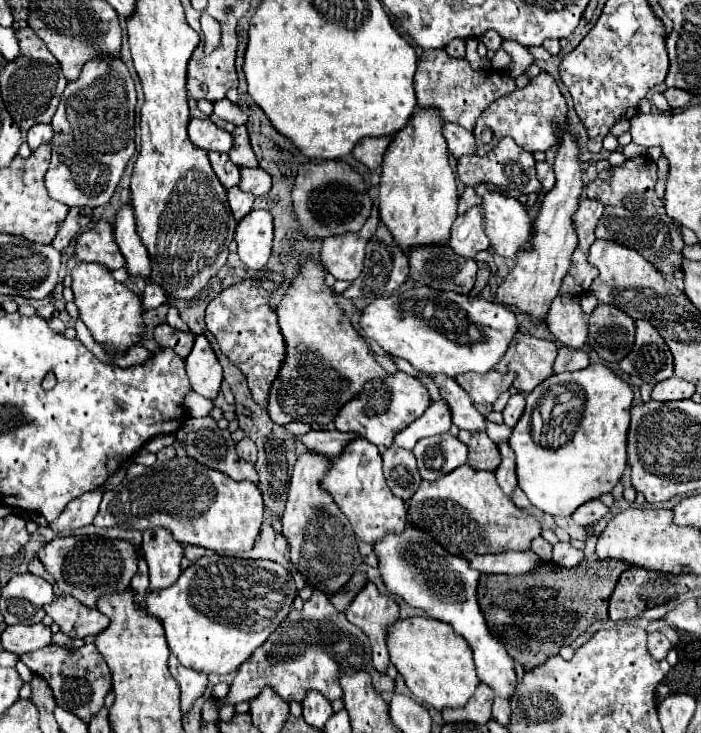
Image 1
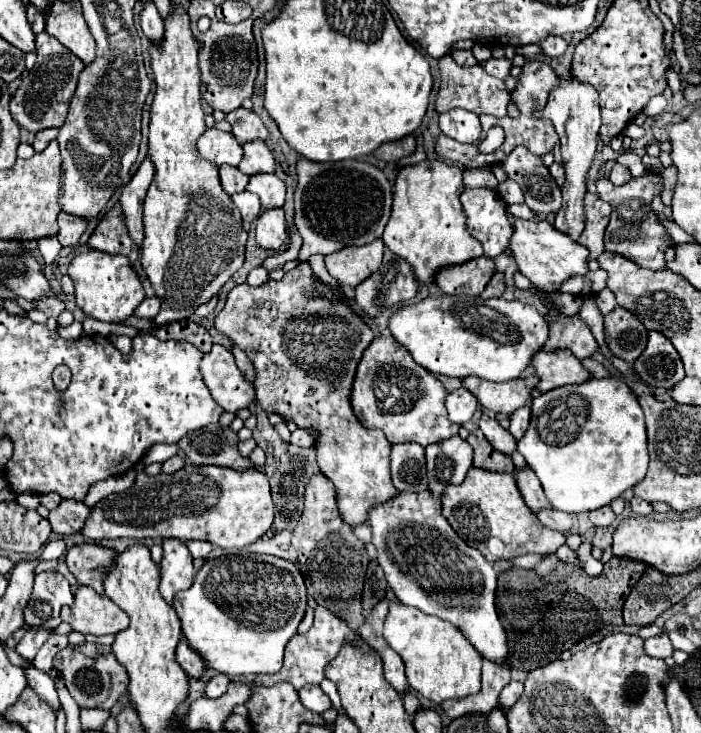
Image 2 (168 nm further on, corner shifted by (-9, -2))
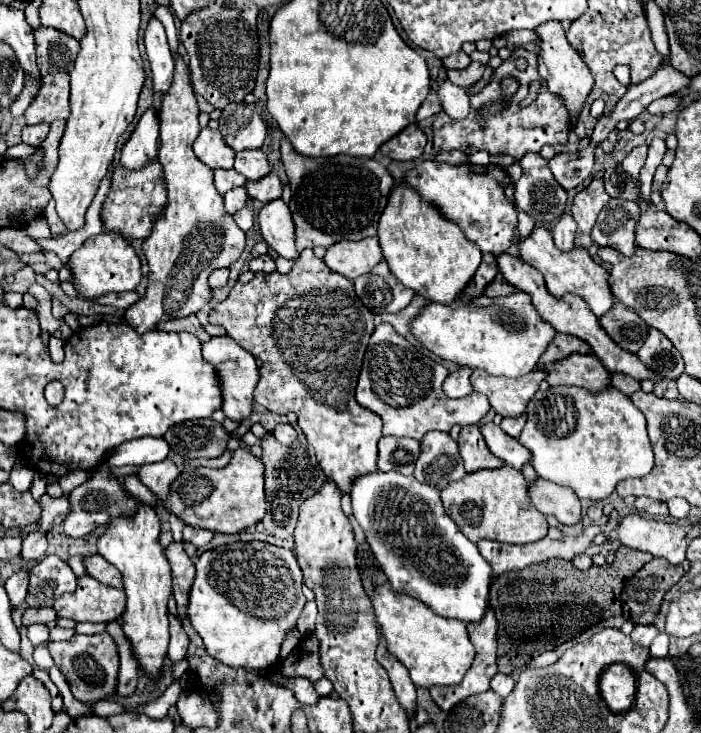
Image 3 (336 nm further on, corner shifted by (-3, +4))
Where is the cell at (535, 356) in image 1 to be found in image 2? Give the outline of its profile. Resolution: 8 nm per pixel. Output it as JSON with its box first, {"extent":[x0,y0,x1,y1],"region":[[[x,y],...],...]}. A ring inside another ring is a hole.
{"extent":[522,349,590,393],"region":[[[570,349],[536,351],[530,365],[522,373],[522,377],[528,377],[528,375],[536,375],[540,379],[536,385],[540,393],[590,379],[590,373],[580,365],[580,359],[576,359],[570,353]]]}

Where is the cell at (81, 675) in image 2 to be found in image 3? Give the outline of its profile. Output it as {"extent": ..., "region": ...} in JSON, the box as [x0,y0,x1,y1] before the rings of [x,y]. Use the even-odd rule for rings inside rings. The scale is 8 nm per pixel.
{"extent":[50,633,118,703],"region":[[[108,633],[100,635],[74,635],[68,641],[50,643],[50,655],[56,667],[62,671],[64,679],[70,685],[72,695],[82,703],[96,703],[108,699],[116,693],[116,679],[118,679],[118,647]]]}

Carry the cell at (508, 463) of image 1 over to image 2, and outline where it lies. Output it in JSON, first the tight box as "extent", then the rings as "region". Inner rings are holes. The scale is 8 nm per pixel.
{"extent":[514,465,550,511],"region":[[[524,465],[522,469],[514,469],[514,479],[516,479],[518,491],[522,493],[524,503],[526,503],[532,511],[538,511],[538,509],[542,509],[542,507],[550,507],[550,503],[548,503],[546,497],[544,497],[542,485],[540,485],[536,473],[534,473],[528,465]]]}

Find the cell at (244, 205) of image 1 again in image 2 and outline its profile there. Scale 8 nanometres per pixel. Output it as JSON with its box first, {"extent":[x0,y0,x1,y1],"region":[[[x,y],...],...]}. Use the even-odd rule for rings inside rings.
{"extent":[232,191,260,223],"region":[[[250,191],[236,193],[236,195],[232,197],[232,201],[234,201],[236,207],[240,209],[244,221],[252,223],[254,219],[258,219],[258,215],[260,215],[260,201],[258,201],[258,197],[256,197],[254,193],[250,193]]]}

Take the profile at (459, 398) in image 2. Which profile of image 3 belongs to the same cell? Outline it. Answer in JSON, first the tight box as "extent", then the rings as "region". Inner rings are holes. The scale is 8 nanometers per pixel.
{"extent":[444,367,472,397],"region":[[[458,367],[454,373],[450,373],[444,381],[444,393],[448,397],[466,397],[472,393],[472,385],[470,385],[470,375],[472,369],[470,367]]]}

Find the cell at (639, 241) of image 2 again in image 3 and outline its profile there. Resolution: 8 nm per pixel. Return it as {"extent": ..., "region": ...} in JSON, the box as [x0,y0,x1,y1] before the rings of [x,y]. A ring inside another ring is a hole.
{"extent":[592,199,640,255],"region":[[[610,199],[610,203],[598,215],[598,221],[592,229],[592,241],[600,247],[612,247],[622,255],[634,255],[634,229],[636,219],[640,217],[638,213],[638,203]]]}

